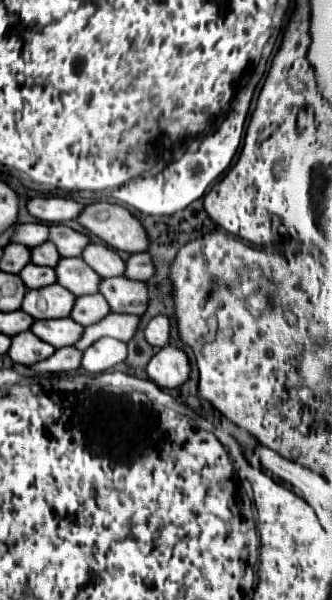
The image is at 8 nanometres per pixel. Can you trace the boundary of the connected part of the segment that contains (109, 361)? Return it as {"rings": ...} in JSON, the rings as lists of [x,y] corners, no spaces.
{"rings":[[[100,338],[90,348],[84,350],[82,368],[90,374],[100,374],[124,362],[126,356],[128,356],[126,342],[120,342],[116,338]]]}

